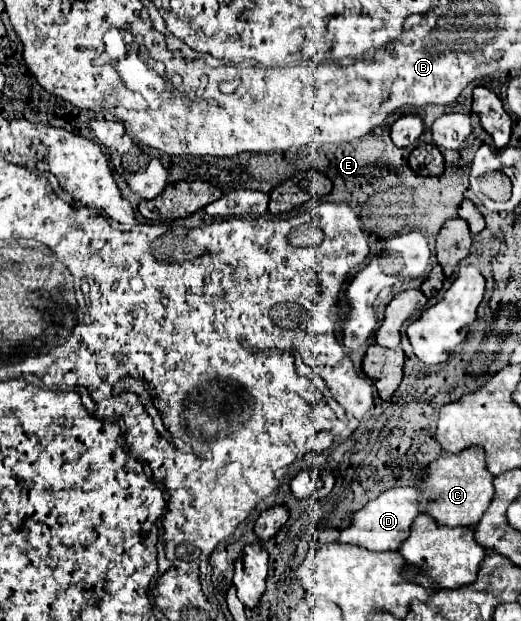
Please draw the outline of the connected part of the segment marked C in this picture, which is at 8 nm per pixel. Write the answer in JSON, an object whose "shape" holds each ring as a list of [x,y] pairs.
{"shape":[[[468,448],[460,454],[448,454],[434,460],[422,480],[418,482],[422,498],[428,500],[426,514],[430,514],[438,524],[446,526],[476,526],[482,518],[482,512],[490,506],[494,498],[494,476],[486,468],[484,448]]]}

